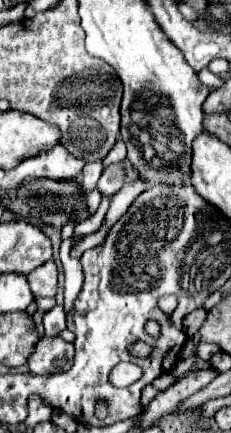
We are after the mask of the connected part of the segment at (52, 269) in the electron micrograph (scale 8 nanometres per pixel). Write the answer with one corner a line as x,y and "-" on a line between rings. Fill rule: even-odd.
48,261
46,265
40,265
38,269
34,269
34,273
28,275
28,283
34,297
54,297
58,289
56,277
58,277
58,271
54,261

